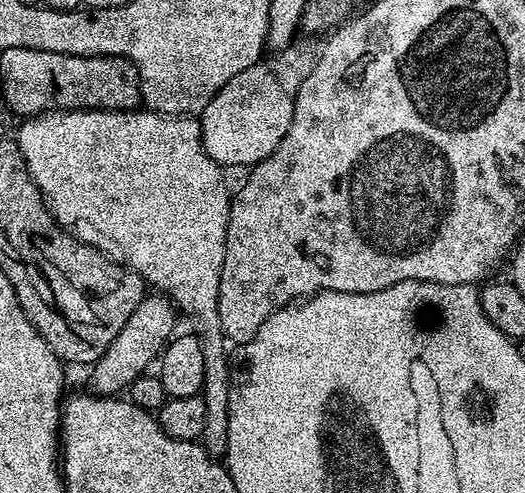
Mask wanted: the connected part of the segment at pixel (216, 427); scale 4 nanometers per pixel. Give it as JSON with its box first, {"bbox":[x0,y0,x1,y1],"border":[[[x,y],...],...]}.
{"bbox":[17,109,233,459],"border":[[[52,109],[50,113],[37,113],[26,118],[27,121],[19,129],[17,140],[21,155],[25,155],[25,163],[33,183],[37,183],[56,221],[64,227],[75,227],[78,221],[88,221],[103,237],[108,237],[126,255],[126,264],[140,273],[148,282],[156,285],[160,294],[166,295],[173,302],[180,314],[187,316],[190,332],[201,343],[201,356],[205,358],[205,379],[201,394],[205,403],[205,427],[201,444],[212,457],[219,459],[227,452],[227,436],[229,435],[229,391],[233,365],[227,362],[229,342],[223,336],[221,315],[219,314],[219,288],[221,287],[221,267],[225,263],[225,243],[227,242],[227,224],[231,210],[232,190],[227,190],[227,177],[224,166],[218,165],[203,146],[203,127],[200,118],[195,115],[176,115],[174,113],[157,113],[154,111],[109,111],[108,109]]]}

